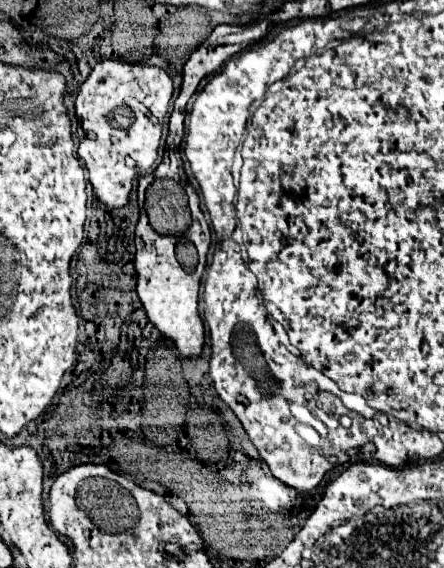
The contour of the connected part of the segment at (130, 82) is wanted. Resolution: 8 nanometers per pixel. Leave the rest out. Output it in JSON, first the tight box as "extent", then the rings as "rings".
{"extent":[75,60,173,208],"rings":[[[101,60],[81,84],[75,100],[75,114],[85,132],[79,144],[79,158],[83,158],[89,170],[89,182],[97,198],[107,208],[123,208],[129,202],[131,186],[137,176],[137,166],[133,164],[139,164],[129,162],[129,158],[145,158],[147,166],[157,158],[171,96],[173,80],[163,68],[125,64],[119,60]]]}

